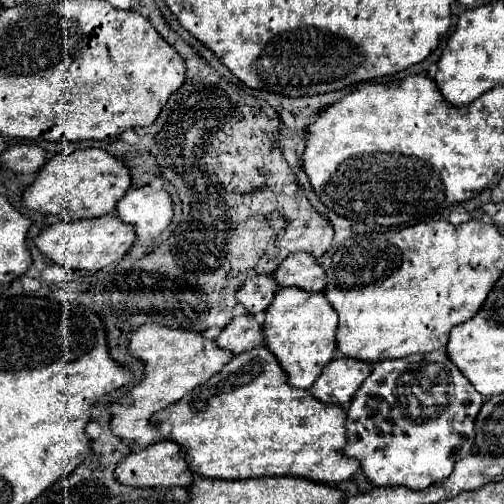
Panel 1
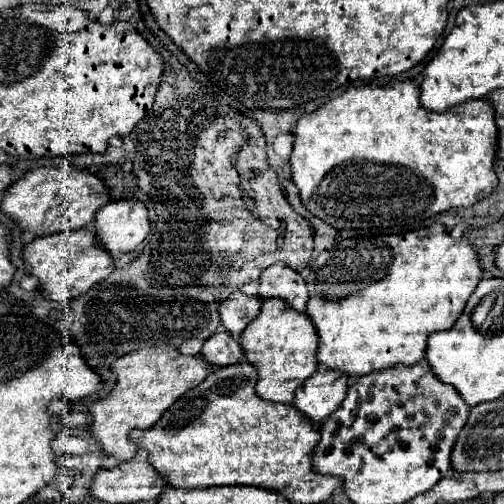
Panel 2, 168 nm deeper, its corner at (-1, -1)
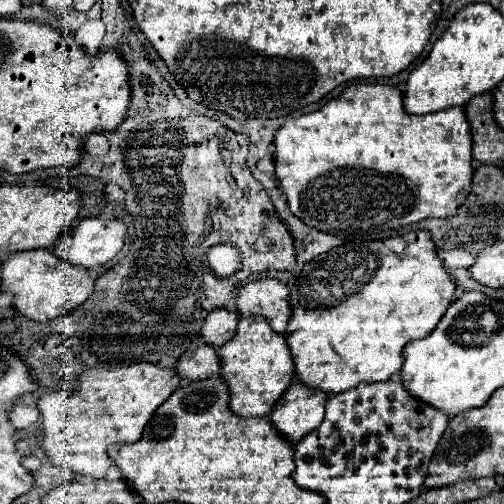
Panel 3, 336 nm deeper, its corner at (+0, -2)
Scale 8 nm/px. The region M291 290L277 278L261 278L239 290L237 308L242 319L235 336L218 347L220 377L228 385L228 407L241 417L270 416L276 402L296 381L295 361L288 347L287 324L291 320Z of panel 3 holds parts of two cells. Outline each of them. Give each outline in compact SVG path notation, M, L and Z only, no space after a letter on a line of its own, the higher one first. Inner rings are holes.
M261 278L239 290L237 308L242 316L263 316L271 323L272 331L285 333L292 317L290 296L287 284L277 278Z
M245 315L237 325L235 336L218 347L220 377L228 385L228 407L241 417L270 416L276 402L296 381L295 361L285 333L272 331L263 316Z

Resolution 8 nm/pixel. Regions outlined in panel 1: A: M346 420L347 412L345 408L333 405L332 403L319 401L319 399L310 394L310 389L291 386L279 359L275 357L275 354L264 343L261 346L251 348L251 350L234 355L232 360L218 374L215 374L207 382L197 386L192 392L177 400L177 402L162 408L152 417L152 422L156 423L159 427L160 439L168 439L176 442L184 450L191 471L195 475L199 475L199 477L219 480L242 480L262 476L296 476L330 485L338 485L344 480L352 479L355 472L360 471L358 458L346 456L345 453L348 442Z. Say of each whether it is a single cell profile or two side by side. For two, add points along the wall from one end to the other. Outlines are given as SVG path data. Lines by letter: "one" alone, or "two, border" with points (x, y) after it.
A: one

